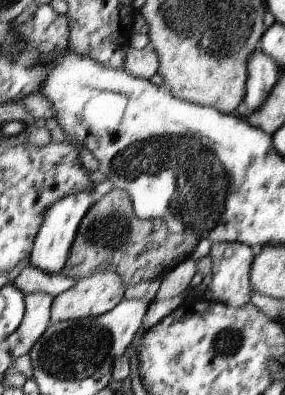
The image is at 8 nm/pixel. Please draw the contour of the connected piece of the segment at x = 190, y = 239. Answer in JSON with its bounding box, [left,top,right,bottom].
[61,188,200,287]

